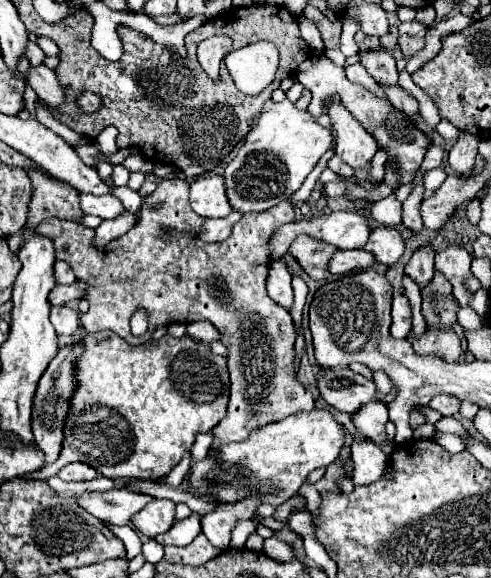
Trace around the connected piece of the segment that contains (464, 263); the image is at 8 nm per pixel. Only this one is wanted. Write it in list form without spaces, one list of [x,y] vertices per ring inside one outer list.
[[[449,246],[435,256],[435,268],[441,270],[453,284],[455,298],[463,307],[469,307],[473,292],[467,290],[465,278],[471,276],[471,254],[463,246]]]

